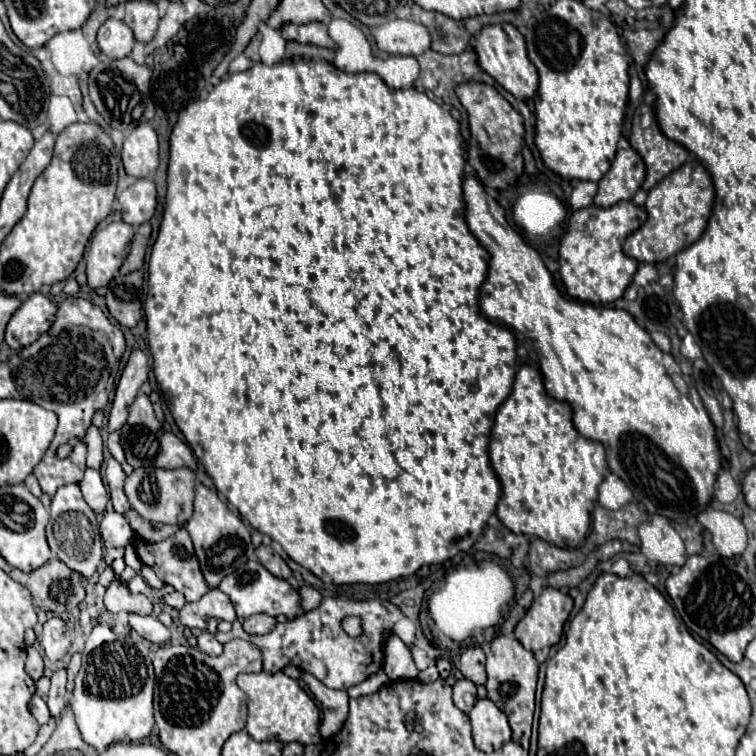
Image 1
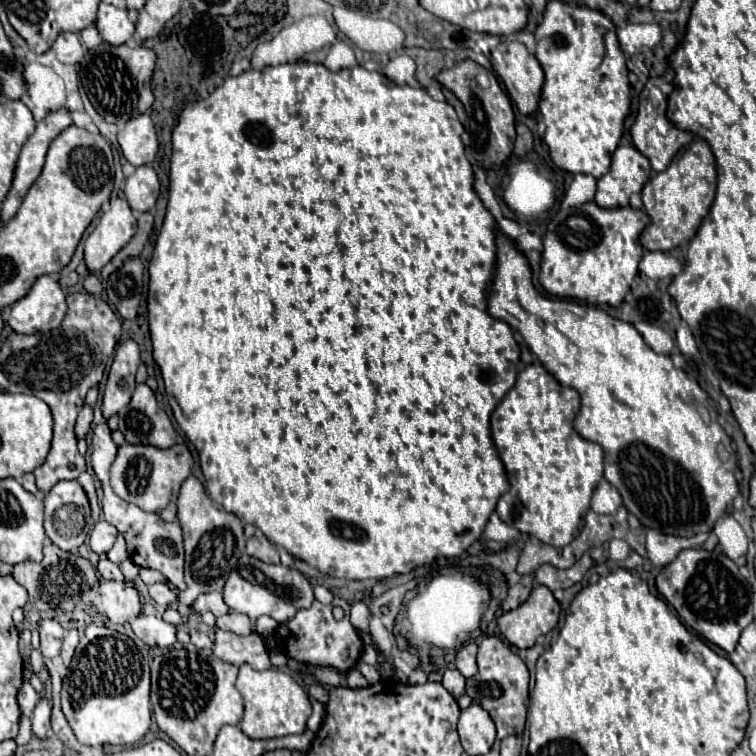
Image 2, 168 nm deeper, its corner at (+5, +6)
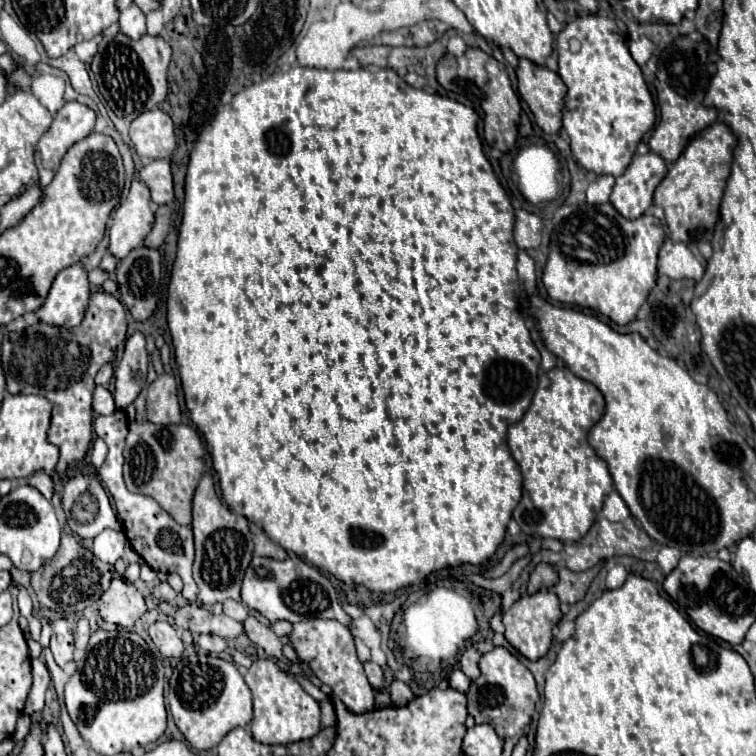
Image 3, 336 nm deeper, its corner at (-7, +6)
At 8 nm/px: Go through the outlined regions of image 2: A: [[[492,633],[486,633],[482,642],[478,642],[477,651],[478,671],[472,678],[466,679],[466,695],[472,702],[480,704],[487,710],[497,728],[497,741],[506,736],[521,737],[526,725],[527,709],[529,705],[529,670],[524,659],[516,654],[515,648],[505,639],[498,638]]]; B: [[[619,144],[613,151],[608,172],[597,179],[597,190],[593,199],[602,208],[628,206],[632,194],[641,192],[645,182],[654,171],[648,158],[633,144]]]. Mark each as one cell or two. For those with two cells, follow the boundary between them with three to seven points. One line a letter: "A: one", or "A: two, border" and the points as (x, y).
A: one
B: one

